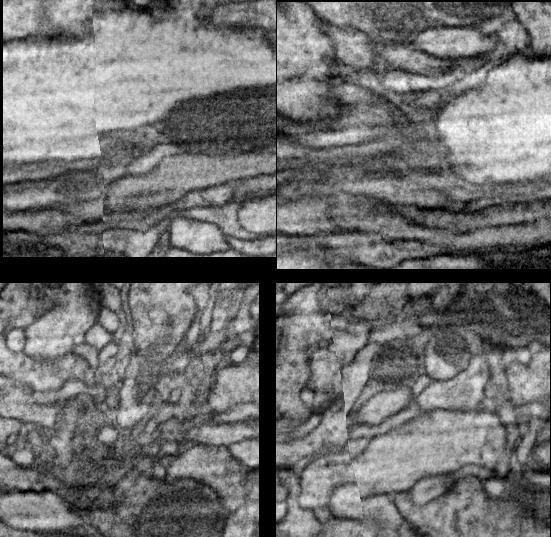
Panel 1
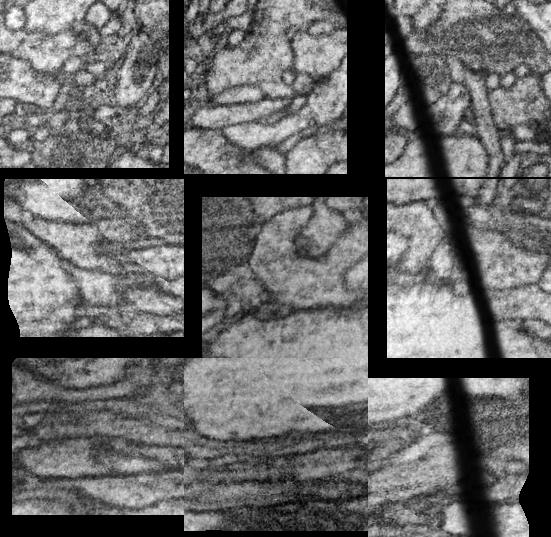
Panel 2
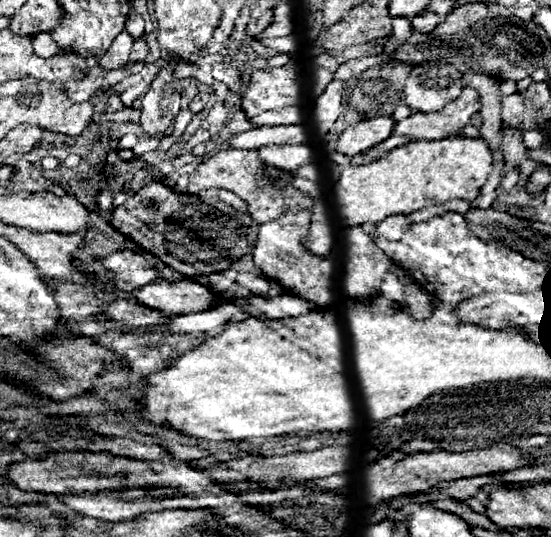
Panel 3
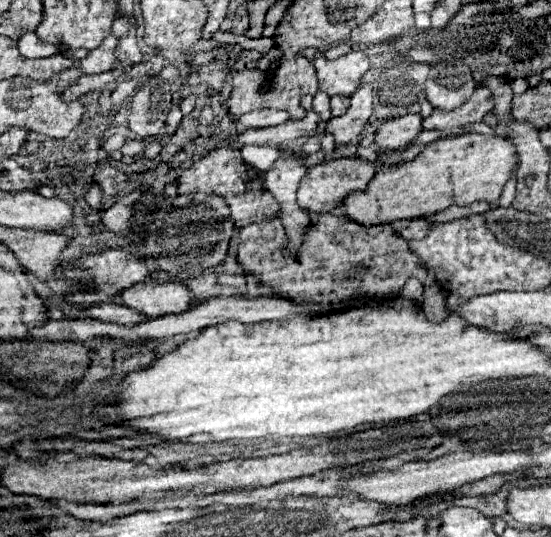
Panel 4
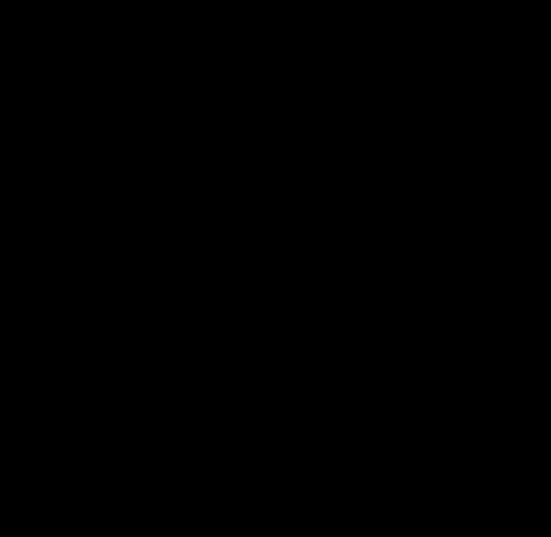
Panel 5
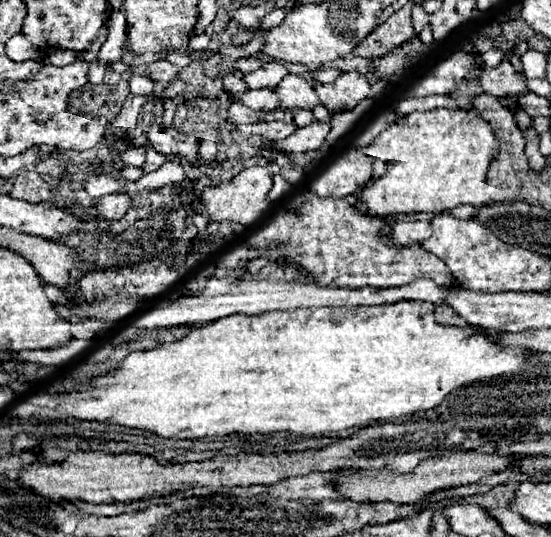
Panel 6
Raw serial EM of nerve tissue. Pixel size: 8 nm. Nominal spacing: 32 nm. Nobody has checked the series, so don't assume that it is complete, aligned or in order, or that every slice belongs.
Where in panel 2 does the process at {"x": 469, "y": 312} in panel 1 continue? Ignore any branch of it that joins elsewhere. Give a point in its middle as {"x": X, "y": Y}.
{"x": 486, "y": 45}

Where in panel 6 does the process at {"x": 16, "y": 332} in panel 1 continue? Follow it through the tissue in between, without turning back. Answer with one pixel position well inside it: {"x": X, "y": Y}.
{"x": 18, "y": 49}

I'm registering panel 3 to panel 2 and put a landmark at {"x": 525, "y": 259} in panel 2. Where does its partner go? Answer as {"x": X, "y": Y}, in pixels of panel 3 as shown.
{"x": 526, "y": 265}

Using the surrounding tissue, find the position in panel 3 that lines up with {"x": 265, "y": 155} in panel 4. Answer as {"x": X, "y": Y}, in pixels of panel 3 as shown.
{"x": 290, "y": 153}

